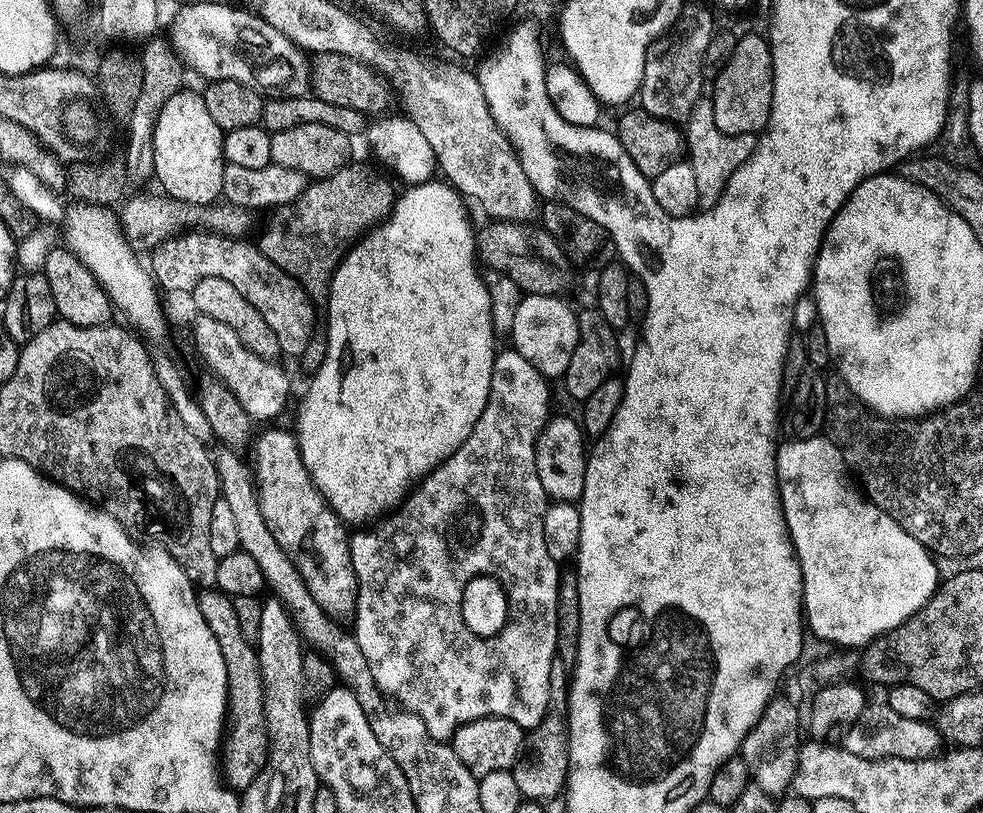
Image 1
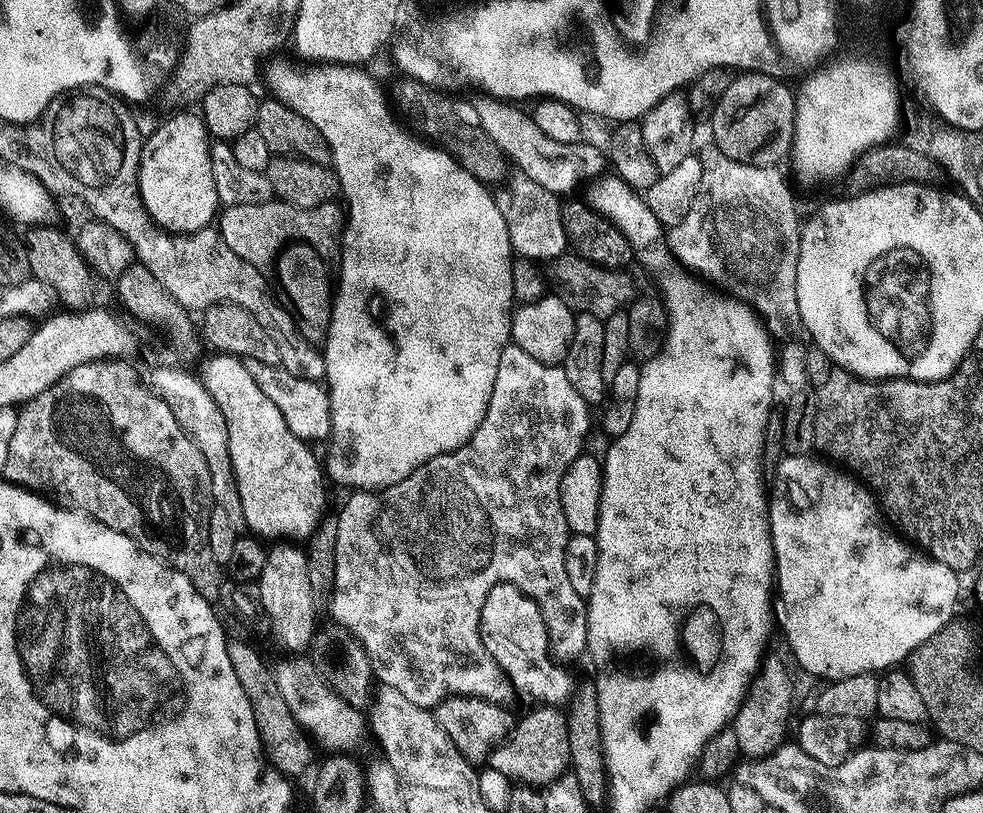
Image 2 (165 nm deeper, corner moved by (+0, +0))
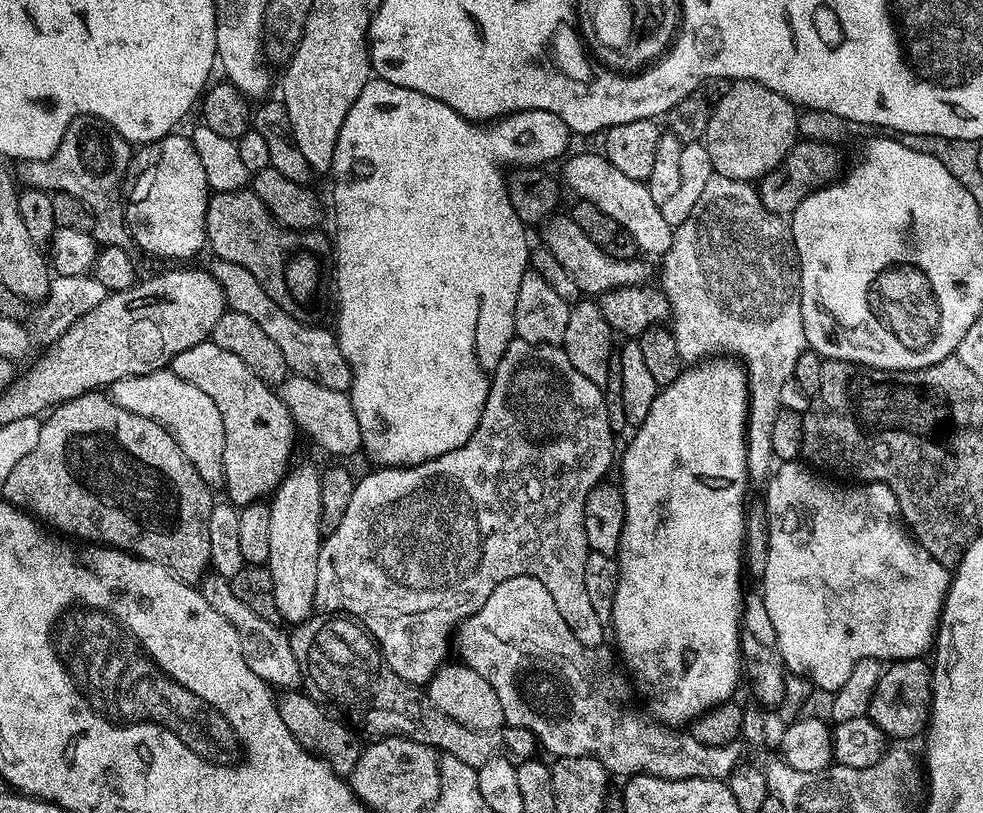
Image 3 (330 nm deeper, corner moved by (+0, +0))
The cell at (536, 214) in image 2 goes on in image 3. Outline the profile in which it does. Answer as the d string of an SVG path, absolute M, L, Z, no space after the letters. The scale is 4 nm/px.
M560 215L549 216L543 225L544 240L542 240L542 244L543 247L550 250L550 254L554 254L554 258L558 258L558 262L562 262L562 270L566 270L566 274L570 274L570 278L574 278L578 290L585 297L599 298L603 292L609 292L615 288L649 283L648 268L640 261L640 258L623 260L607 256L602 250L598 250L598 246L594 246L594 242L590 242L590 238L586 238L586 234L582 234L578 222L574 222L571 215Z

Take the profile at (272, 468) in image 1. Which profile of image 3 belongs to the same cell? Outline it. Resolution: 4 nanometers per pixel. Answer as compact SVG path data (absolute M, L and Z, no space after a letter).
M205 342L198 346L190 346L190 350L182 350L172 359L170 369L184 378L186 382L198 386L203 393L214 400L225 423L225 449L222 450L222 486L228 491L227 499L237 506L253 504L255 500L271 497L278 485L288 473L292 456L292 447L296 444L298 429L292 423L292 416L280 400L279 395L269 385L262 383L258 377L238 358L238 354L230 354L230 350L222 350L222 346Z

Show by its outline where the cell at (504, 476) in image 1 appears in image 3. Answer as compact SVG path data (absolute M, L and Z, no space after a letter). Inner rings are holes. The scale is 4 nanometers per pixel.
M513 338L506 346L506 354L502 354L502 362L498 362L496 372L492 376L490 394L486 398L482 418L472 437L461 448L450 450L450 454L442 454L433 460L413 464L411 468L380 466L372 470L376 472L368 472L364 477L361 475L357 479L354 494L350 494L350 506L346 506L346 514L342 514L342 522L338 522L338 526L323 537L320 546L316 595L322 598L322 608L324 604L325 610L332 612L328 614L349 612L350 615L357 616L366 632L368 627L367 635L378 645L383 663L387 664L390 670L394 670L398 678L417 686L427 685L433 674L445 663L444 655L448 652L448 644L450 648L450 640L444 635L448 631L451 633L467 616L473 616L482 606L482 602L490 598L494 586L519 576L538 578L538 582L542 582L542 586L546 586L546 590L552 592L554 602L563 611L564 621L575 631L578 642L591 648L601 647L605 643L606 625L600 621L598 614L594 614L594 606L590 603L590 597L586 595L586 558L590 551L590 541L584 521L590 508L590 497L603 481L600 479L611 468L613 471L612 439L614 433L610 426L610 418L606 414L604 388L594 386L590 378L578 374L578 370L574 370L574 362L570 362L563 347L555 344L531 344ZM428 592L436 593L428 600Z

